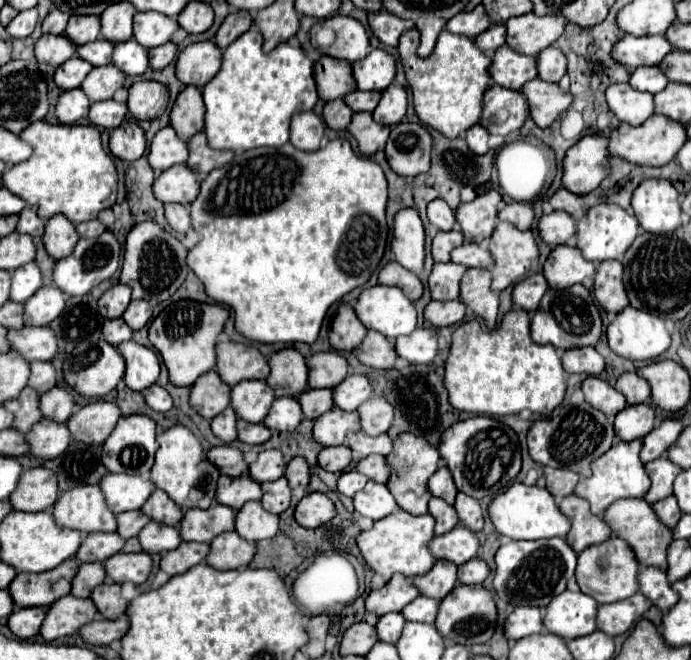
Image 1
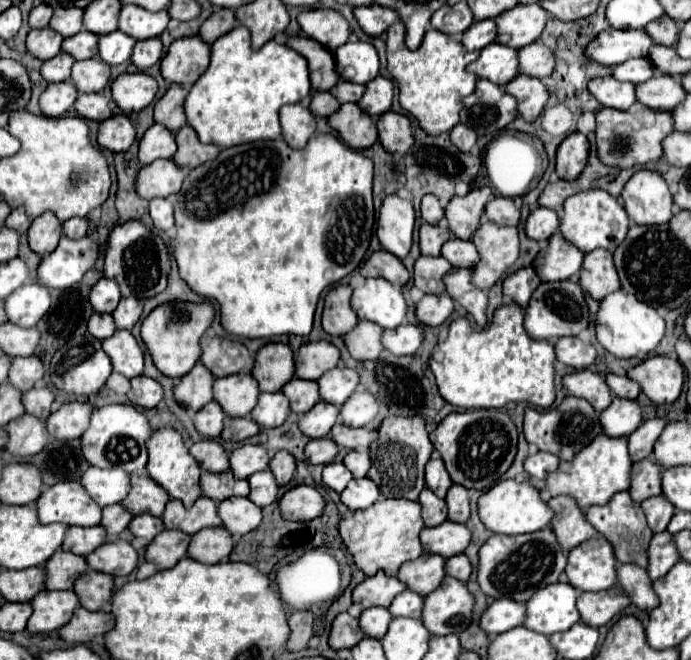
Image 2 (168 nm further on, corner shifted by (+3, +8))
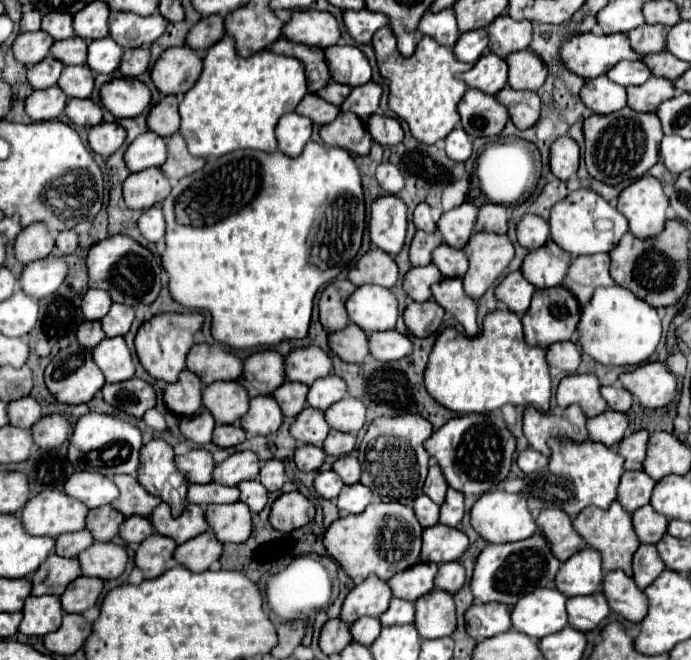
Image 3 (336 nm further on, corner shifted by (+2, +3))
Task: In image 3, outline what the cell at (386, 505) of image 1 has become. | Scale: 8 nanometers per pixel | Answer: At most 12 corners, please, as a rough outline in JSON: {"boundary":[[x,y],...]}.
{"boundary":[[360,482],[336,498],[342,514],[360,514],[372,492]]}

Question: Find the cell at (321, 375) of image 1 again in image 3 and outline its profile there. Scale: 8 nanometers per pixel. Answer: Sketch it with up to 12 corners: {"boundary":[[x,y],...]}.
{"boundary":[[318,346],[294,348],[284,358],[290,382],[310,386],[332,372]]}

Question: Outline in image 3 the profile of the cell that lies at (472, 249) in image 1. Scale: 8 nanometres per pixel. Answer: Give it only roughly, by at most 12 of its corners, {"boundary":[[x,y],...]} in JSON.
{"boundary":[[440,244],[432,264],[444,278],[462,278],[468,260],[462,250]]}

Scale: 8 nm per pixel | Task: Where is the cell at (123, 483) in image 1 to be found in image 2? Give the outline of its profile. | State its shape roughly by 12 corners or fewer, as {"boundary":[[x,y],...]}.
{"boundary":[[89,467],[81,483],[101,507],[121,503],[131,477],[121,467]]}

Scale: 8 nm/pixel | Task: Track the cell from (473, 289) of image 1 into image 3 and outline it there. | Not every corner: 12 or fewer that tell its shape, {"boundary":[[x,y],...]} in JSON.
{"boundary":[[444,278],[432,296],[464,326],[478,334],[476,302],[460,278]]}

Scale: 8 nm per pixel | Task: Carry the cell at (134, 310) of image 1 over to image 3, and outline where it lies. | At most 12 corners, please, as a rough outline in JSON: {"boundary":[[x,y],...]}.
{"boundary":[[112,304],[100,320],[106,338],[124,336],[134,320],[130,306]]}

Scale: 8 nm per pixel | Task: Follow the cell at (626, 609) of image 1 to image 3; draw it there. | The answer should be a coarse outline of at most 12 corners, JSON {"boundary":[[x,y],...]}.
{"boundary":[[602,592],[568,598],[568,624],[580,632],[610,614]]}

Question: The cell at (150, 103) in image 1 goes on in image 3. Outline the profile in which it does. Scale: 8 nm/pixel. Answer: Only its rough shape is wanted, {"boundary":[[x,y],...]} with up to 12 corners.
{"boundary":[[114,78],[100,102],[116,118],[132,118],[150,104],[136,78]]}

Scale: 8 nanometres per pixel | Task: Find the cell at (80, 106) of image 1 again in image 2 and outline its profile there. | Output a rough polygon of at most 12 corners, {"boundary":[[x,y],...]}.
{"boundary":[[71,81],[51,83],[39,107],[47,117],[65,115],[77,101]]}

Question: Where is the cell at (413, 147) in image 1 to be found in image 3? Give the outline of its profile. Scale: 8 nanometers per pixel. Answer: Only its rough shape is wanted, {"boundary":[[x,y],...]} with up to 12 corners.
{"boundary":[[372,114],[370,136],[382,146],[394,146],[404,136],[396,118]]}

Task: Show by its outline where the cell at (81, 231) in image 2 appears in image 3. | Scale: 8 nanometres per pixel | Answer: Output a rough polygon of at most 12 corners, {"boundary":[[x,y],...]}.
{"boundary":[[64,230],[56,236],[56,252],[66,256],[78,246],[78,234]]}

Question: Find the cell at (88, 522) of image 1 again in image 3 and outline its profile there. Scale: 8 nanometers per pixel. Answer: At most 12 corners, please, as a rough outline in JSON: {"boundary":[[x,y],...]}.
{"boundary":[[44,490],[20,512],[32,536],[86,526],[88,508],[60,490]]}

